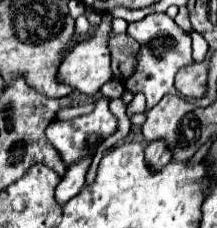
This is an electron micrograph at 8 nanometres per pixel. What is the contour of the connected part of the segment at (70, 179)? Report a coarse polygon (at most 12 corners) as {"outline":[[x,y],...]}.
{"outline":[[93,155],[67,167],[57,185],[57,201],[65,205],[83,189]]}

